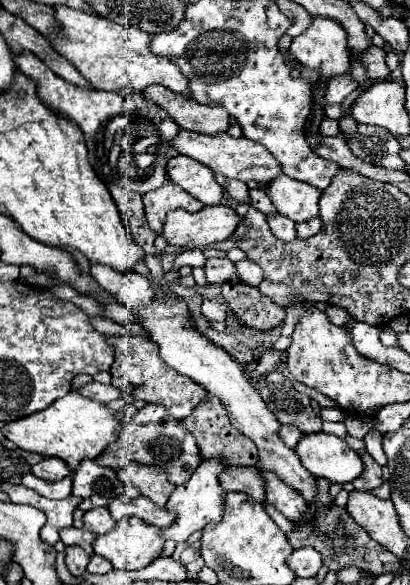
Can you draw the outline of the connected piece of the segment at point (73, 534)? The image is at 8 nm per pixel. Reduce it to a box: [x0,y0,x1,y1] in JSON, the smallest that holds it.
[60,527,96,555]

